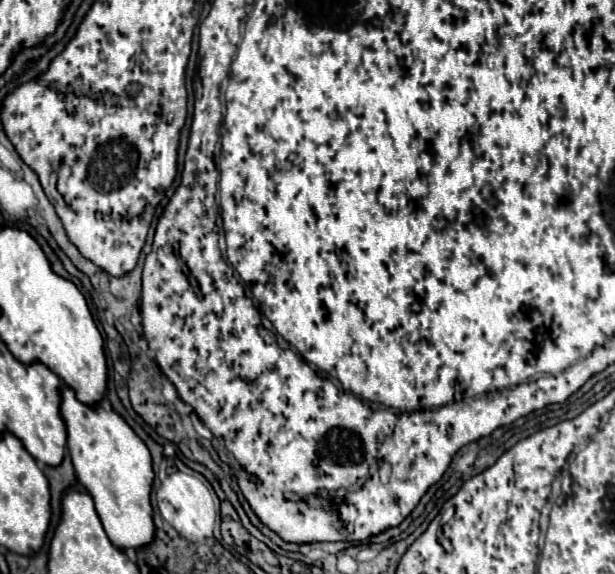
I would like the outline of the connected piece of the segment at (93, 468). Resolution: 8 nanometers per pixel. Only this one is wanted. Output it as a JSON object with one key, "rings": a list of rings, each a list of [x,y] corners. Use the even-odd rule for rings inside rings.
{"rings":[[[62,388],[62,418],[68,428],[68,450],[72,456],[72,464],[76,470],[78,484],[92,496],[96,512],[102,520],[102,526],[110,538],[110,542],[120,548],[142,548],[152,544],[154,540],[154,512],[150,504],[150,492],[154,482],[154,470],[152,470],[152,458],[146,448],[146,444],[134,434],[134,430],[118,416],[114,410],[106,412],[102,406],[86,406],[82,404],[72,388]]]}

